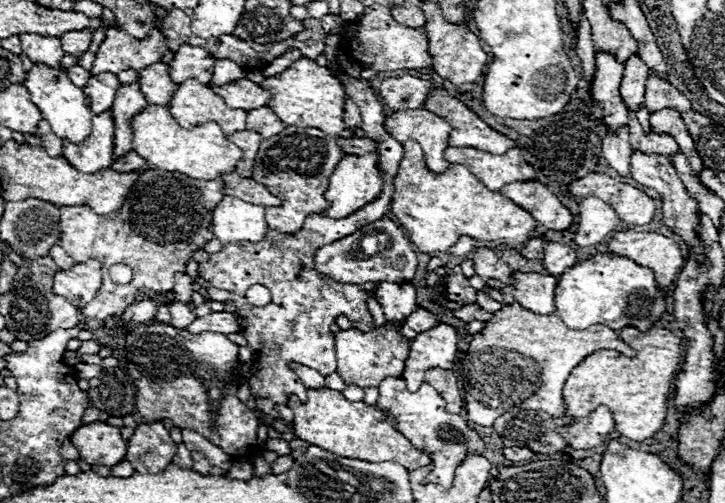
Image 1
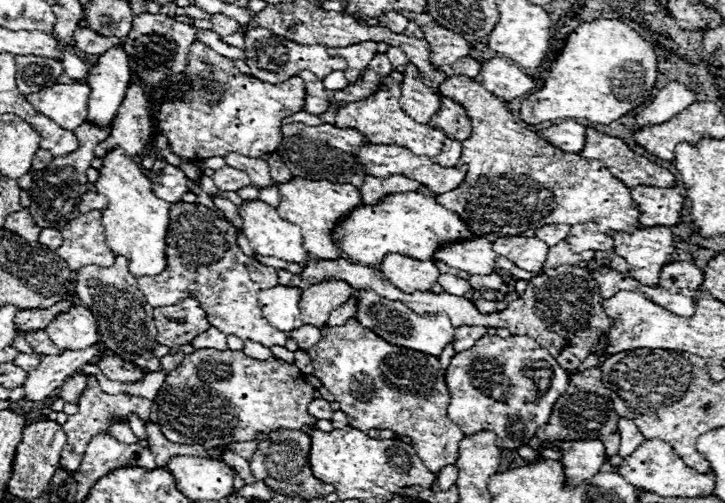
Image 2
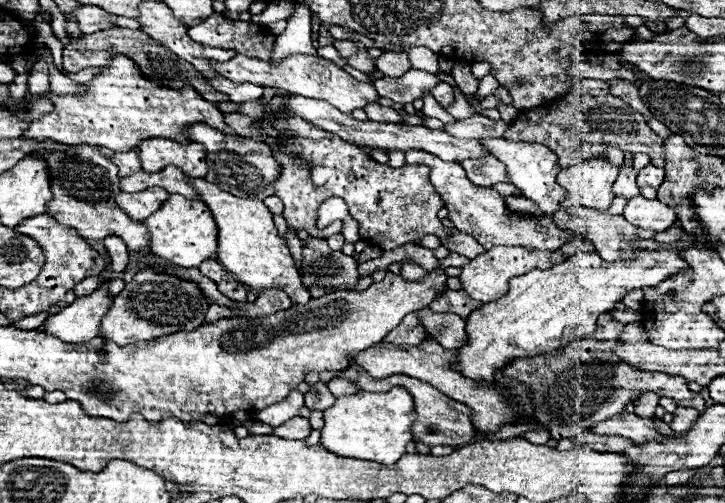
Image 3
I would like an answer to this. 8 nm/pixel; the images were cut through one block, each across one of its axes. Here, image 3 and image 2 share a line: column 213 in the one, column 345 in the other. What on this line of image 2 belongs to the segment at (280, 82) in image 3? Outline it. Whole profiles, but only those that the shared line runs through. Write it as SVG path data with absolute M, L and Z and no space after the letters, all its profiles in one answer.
M252 28L252 30L244 32L244 52L246 52L246 60L244 62L250 66L252 74L258 80L270 82L270 84L284 82L290 76L296 76L300 70L310 70L318 78L324 78L324 76L328 76L334 70L344 70L346 68L346 60L328 56L326 48L320 46L320 44L314 44L314 46L296 44L296 42L286 40L282 36L274 36L266 28Z

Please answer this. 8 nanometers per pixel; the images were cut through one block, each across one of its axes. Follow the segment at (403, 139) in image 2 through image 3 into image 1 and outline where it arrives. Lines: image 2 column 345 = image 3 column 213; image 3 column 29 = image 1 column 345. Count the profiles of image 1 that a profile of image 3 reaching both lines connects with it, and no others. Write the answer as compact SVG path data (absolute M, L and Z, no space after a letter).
M300 58L296 60L290 68L286 68L282 74L276 74L272 78L266 78L262 88L272 92L270 98L270 108L276 112L276 116L290 126L302 126L302 128L320 128L322 132L330 136L342 136L342 138L352 138L352 130L346 128L342 114L344 114L344 102L346 94L344 88L340 86L340 80L330 74L328 68L318 66L314 60Z

